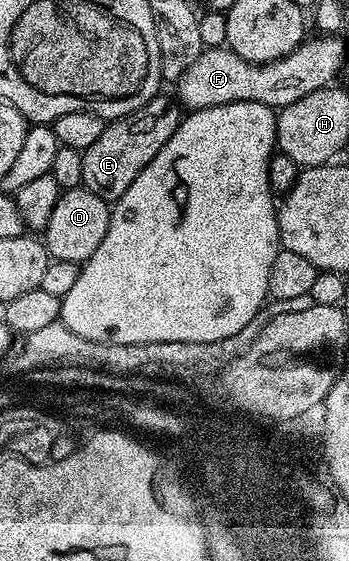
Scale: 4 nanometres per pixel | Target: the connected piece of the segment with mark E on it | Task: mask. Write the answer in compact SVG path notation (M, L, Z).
M157 95L151 97L138 111L125 117L109 120L104 126L102 135L90 143L90 147L82 150L82 185L83 188L94 191L109 203L117 199L138 179L138 175L162 151L162 147L174 135L182 120L182 109L171 96Z

